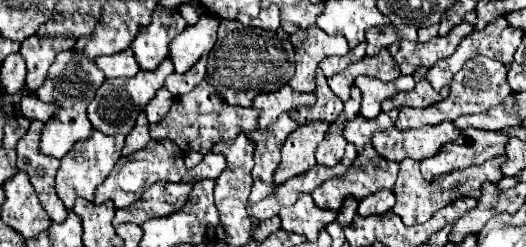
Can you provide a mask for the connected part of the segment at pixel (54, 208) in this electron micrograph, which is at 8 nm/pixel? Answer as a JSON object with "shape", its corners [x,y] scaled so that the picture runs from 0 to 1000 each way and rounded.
{"shape":[[[59,494],[51,543],[32,575],[32,680],[48,688],[59,745],[101,899],[120,899],[127,842],[105,777],[105,704],[112,688],[112,648],[74,623],[74,551],[89,494]]]}

